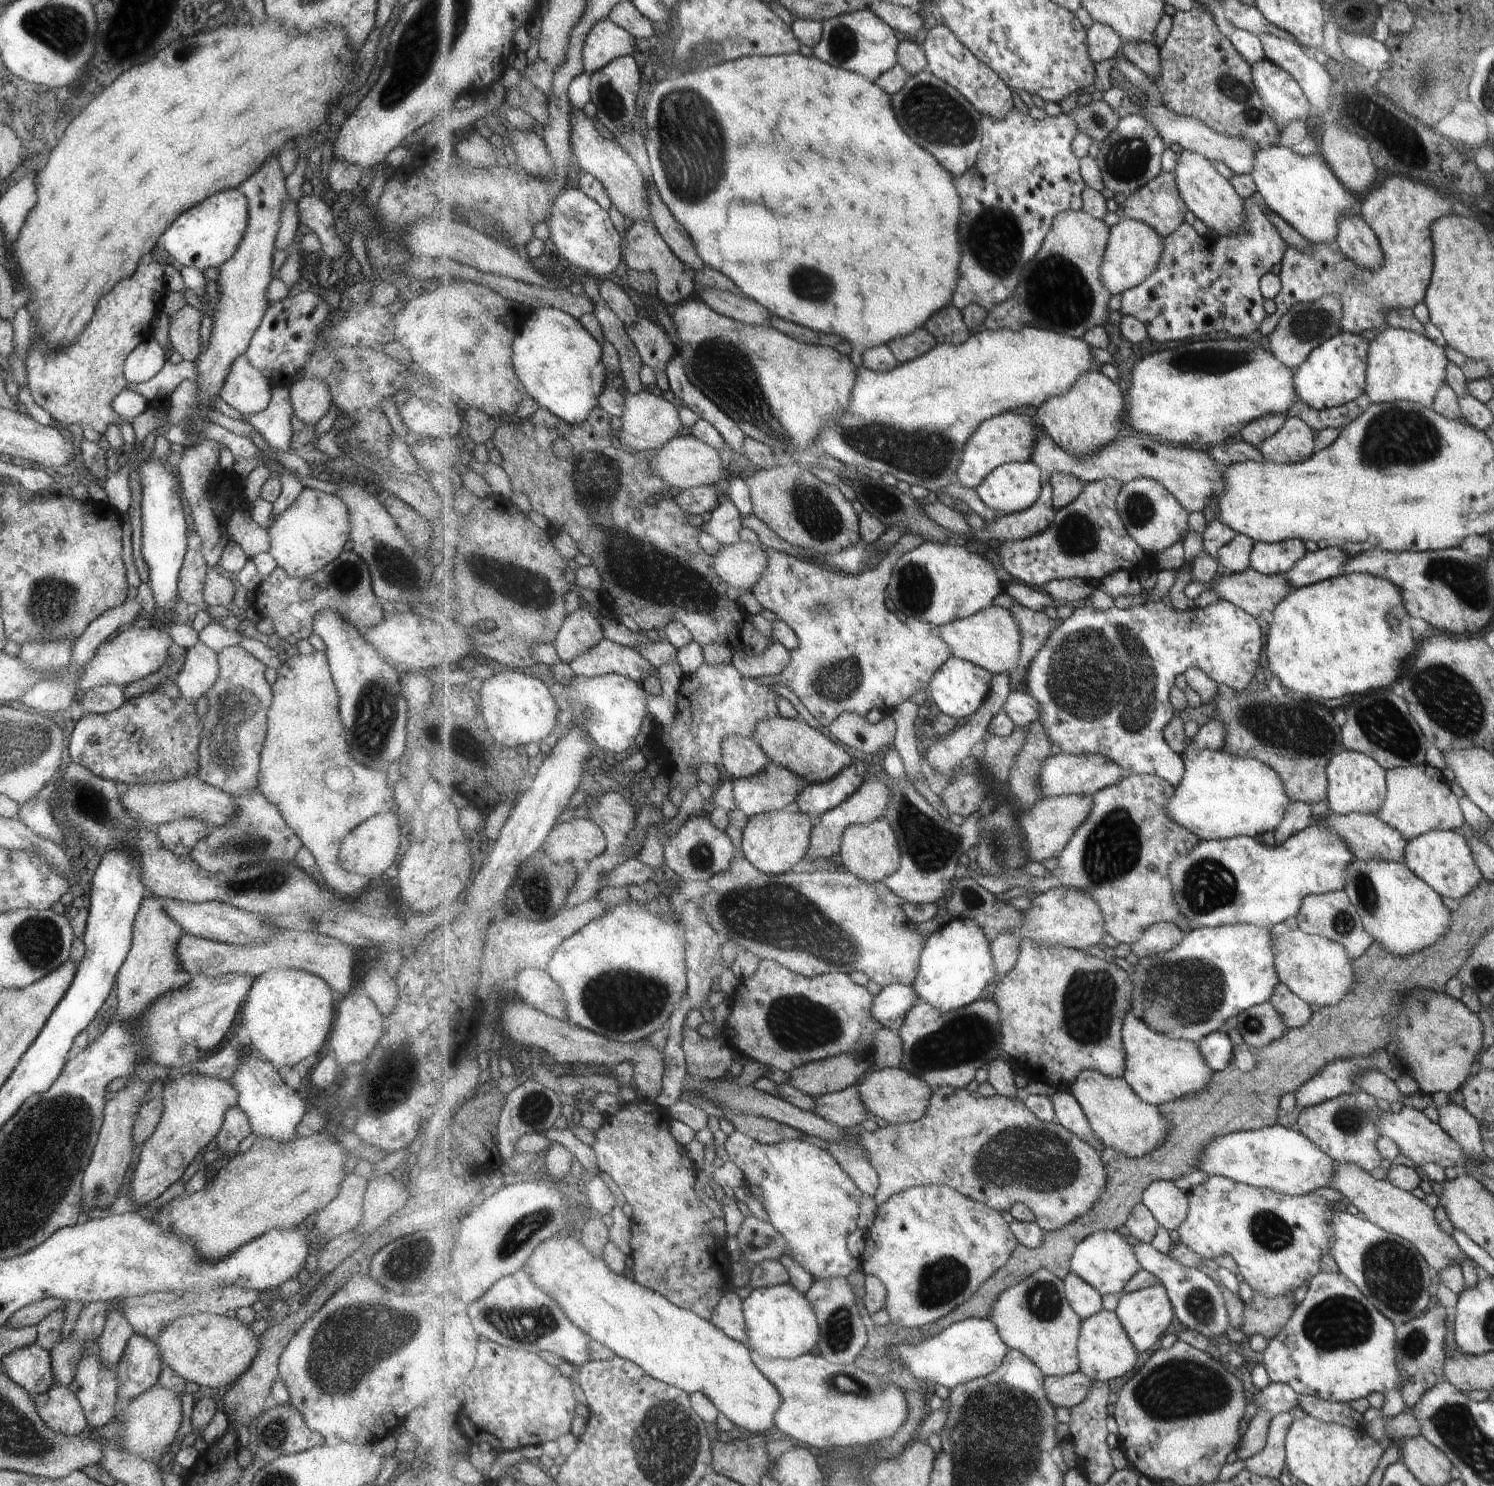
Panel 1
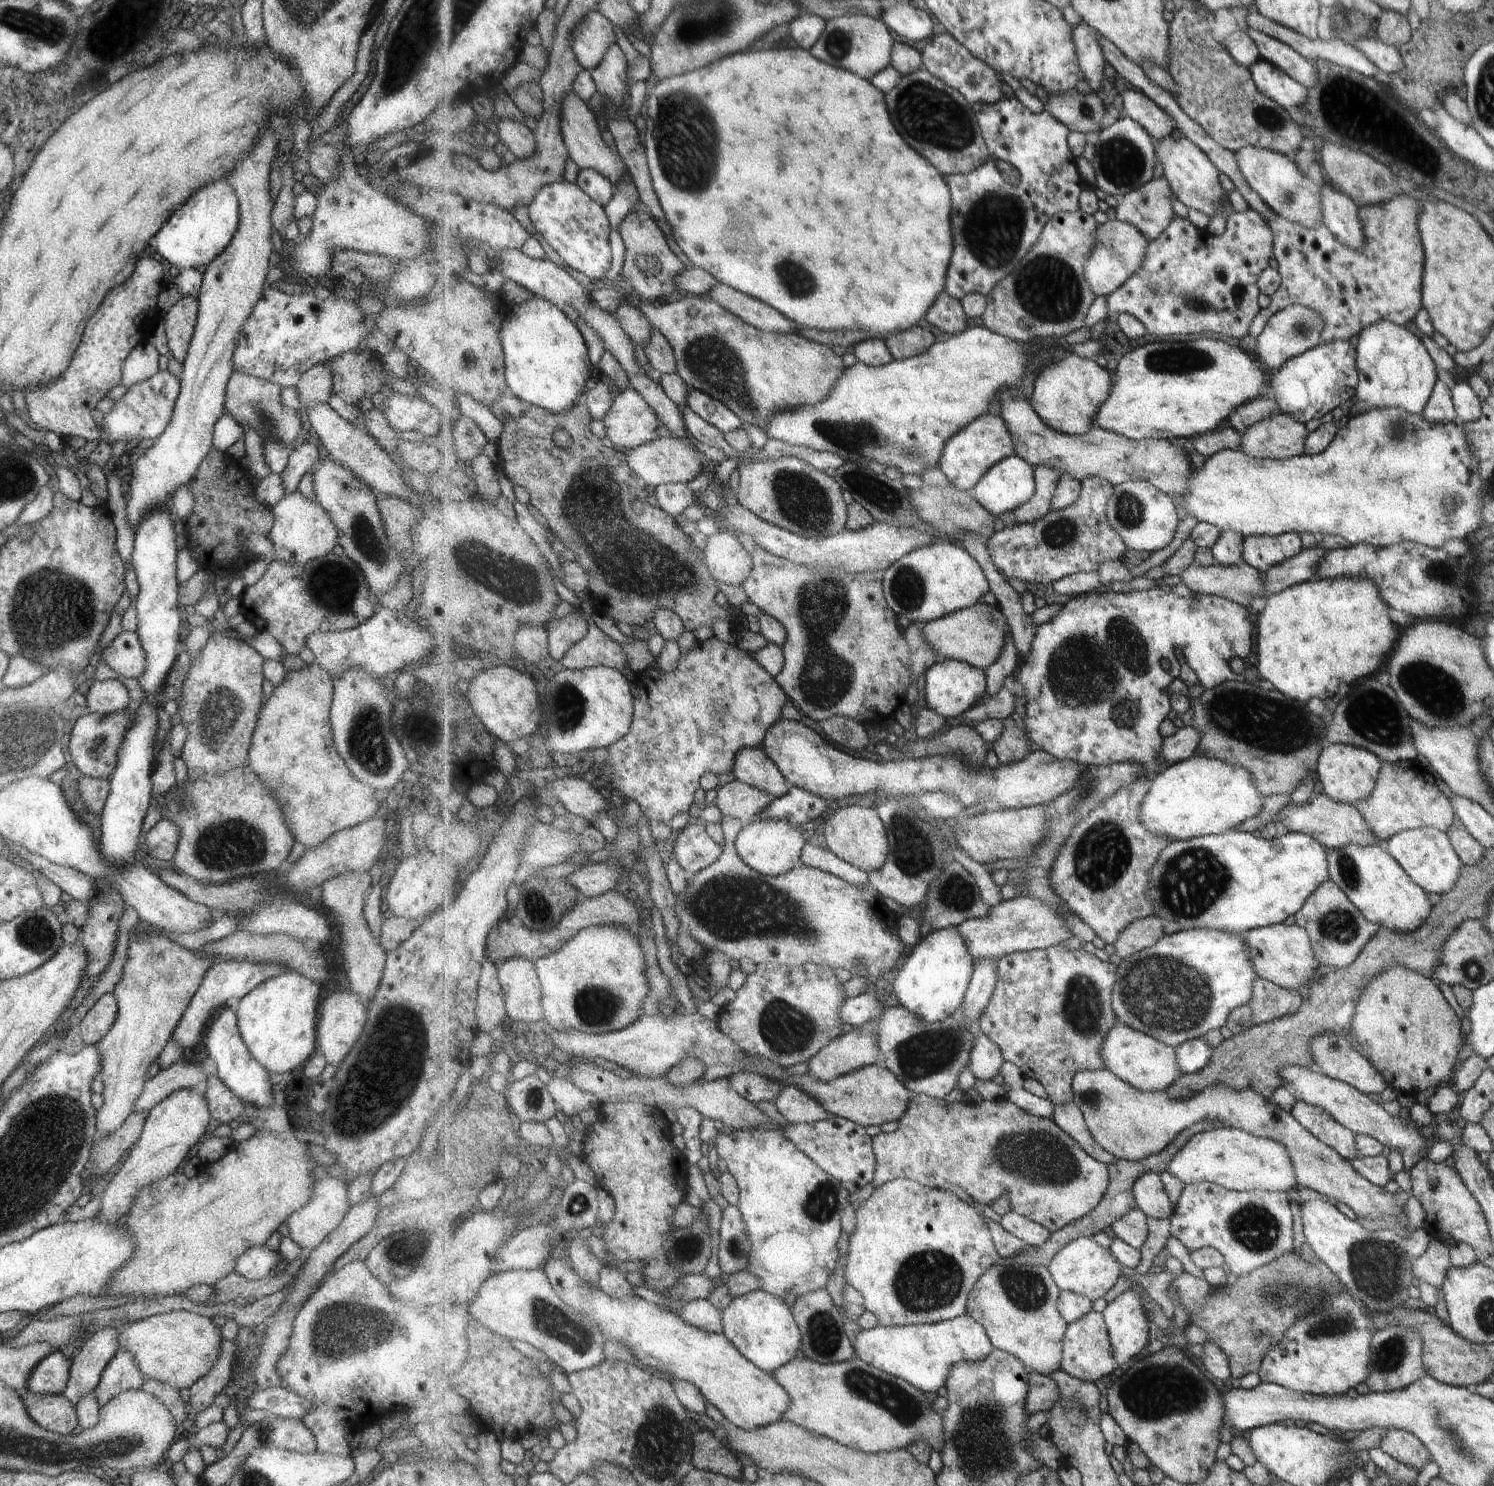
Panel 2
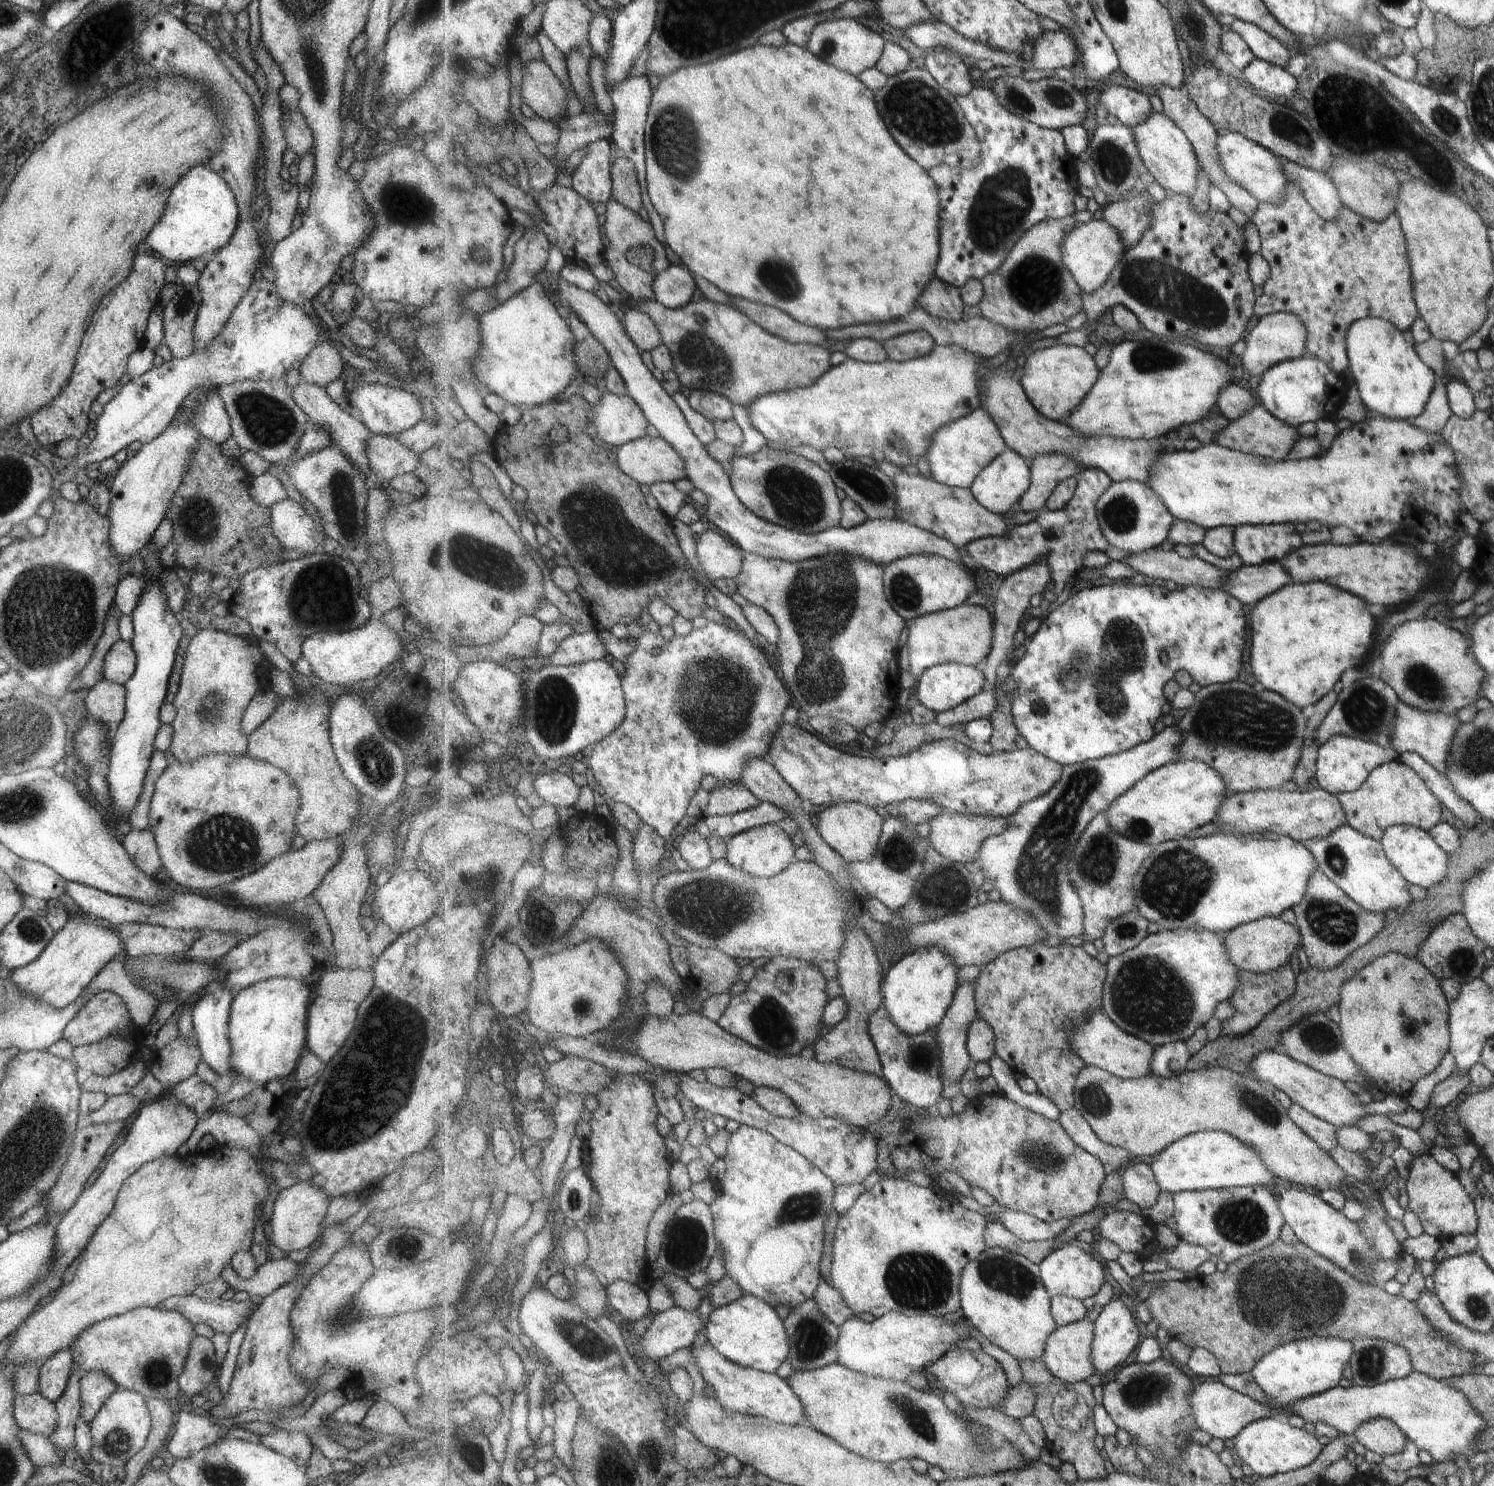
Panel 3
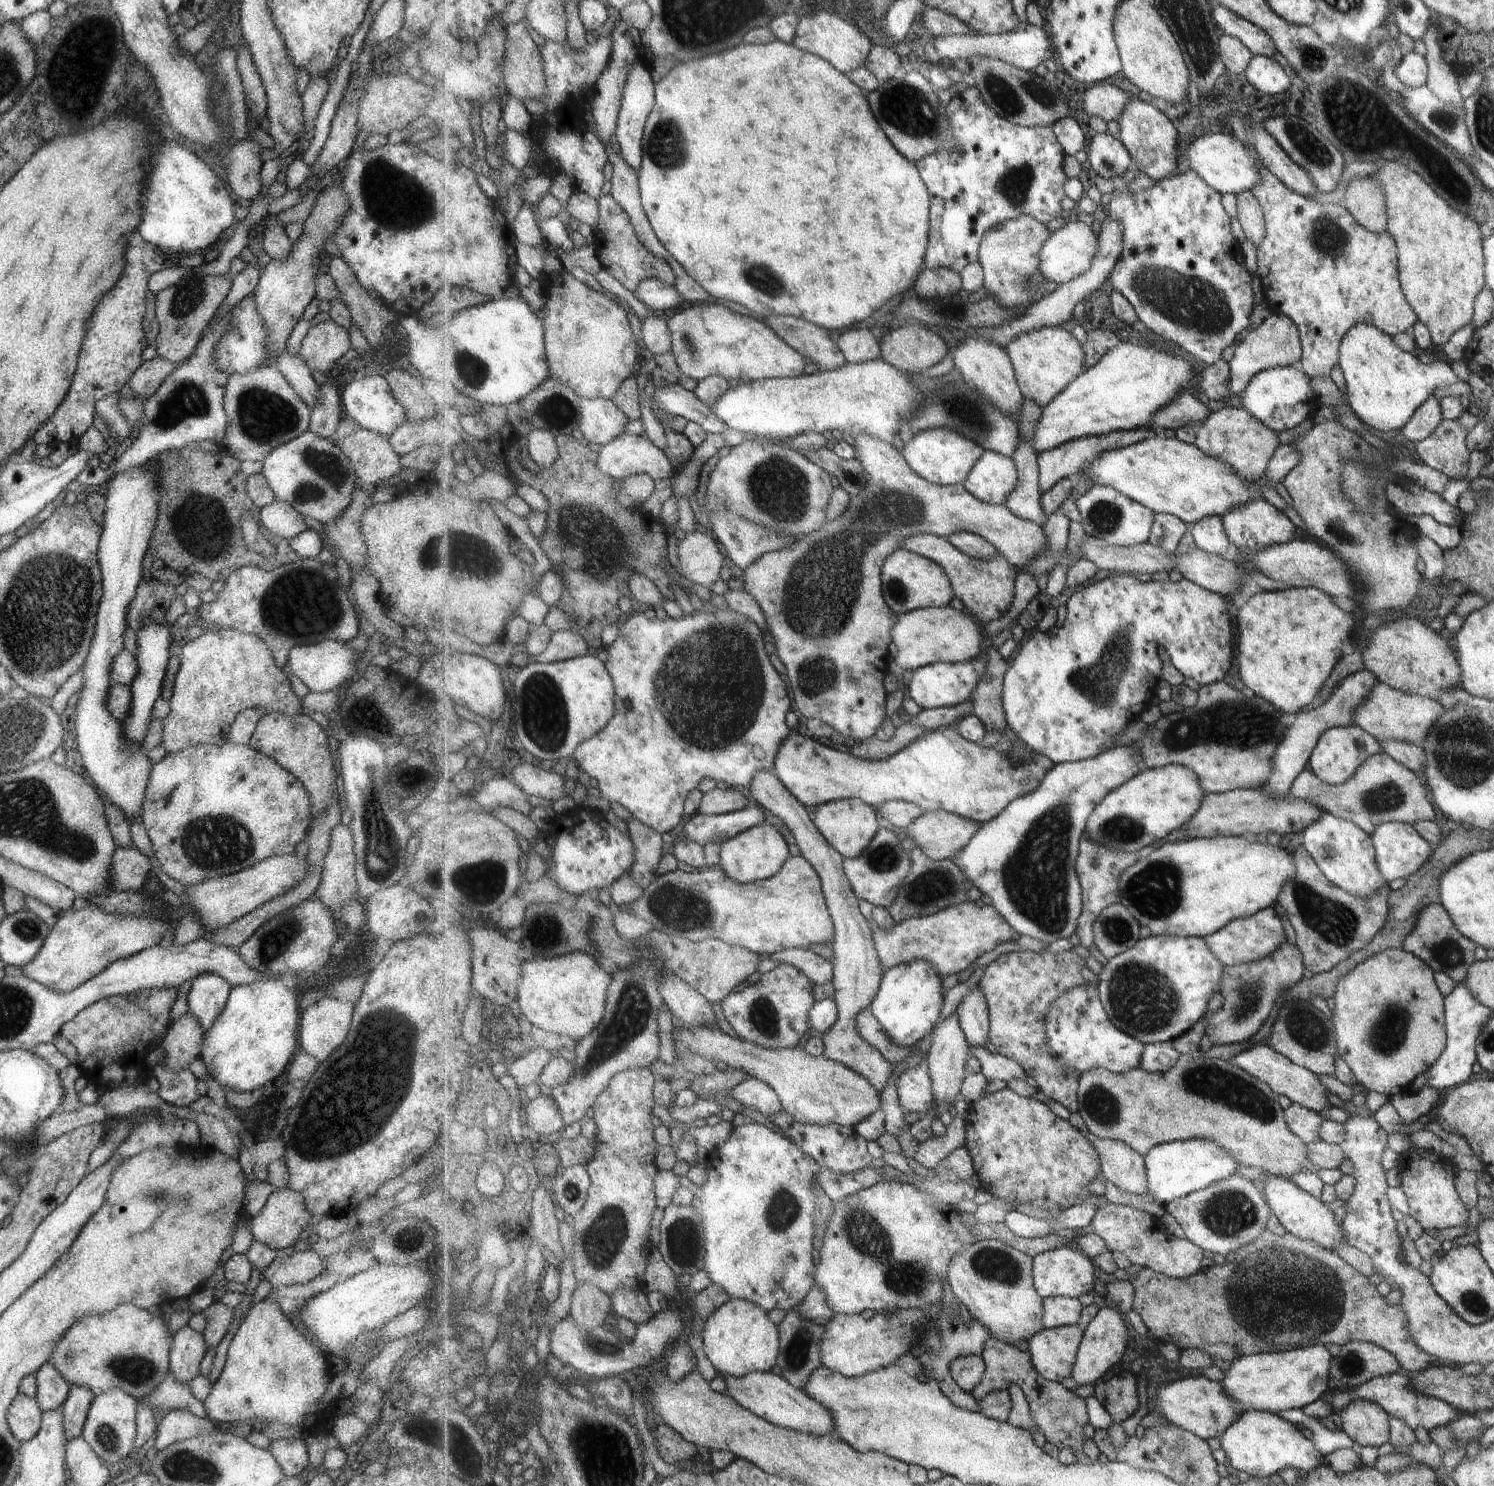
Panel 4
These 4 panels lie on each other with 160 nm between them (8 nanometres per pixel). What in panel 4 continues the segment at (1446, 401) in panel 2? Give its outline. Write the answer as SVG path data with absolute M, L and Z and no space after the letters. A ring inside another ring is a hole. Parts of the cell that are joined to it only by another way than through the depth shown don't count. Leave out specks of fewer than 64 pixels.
M1433 395L1420 404L1409 420L1401 427L1401 434L1412 443L1423 440L1430 432L1435 430L1442 419L1440 406Z

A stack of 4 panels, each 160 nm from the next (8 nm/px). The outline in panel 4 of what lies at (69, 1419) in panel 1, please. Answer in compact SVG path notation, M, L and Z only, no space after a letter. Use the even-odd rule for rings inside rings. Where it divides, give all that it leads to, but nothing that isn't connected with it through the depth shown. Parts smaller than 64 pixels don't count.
M17 1393L7 1407L6 1421L11 1434L20 1441L29 1440L40 1427L42 1410L34 1397Z

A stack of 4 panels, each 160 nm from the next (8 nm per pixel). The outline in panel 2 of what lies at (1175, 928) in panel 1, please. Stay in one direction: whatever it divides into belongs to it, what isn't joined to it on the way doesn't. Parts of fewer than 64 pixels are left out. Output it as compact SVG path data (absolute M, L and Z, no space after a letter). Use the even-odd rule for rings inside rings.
M1159 916L1136 920L1114 944L1116 953L1126 959L1136 952L1155 946L1166 935L1163 932L1164 925L1165 921Z

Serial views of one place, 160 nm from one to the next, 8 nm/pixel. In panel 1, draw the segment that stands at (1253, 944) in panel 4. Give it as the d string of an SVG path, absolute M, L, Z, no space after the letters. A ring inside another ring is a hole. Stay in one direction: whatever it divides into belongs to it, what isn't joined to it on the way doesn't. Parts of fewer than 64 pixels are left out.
M1283 922L1275 924L1270 930L1272 952L1274 953L1274 969L1278 975L1278 982L1284 984L1297 998L1308 1005L1328 1007L1337 1004L1351 988L1352 961L1345 954L1343 947L1321 935L1310 935L1297 928L1291 930Z

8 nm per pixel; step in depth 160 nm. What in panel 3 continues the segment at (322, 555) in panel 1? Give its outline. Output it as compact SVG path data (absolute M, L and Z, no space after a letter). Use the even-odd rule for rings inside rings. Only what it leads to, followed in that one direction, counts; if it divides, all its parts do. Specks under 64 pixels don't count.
M285 497L269 510L269 530L281 548L299 550L304 555L321 552L321 523L316 525L301 505Z

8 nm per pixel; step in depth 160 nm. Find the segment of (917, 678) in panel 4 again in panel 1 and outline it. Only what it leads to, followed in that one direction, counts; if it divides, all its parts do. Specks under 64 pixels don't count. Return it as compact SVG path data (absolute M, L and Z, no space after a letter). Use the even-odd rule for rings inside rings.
M952 656L942 668L939 668L938 672L935 672L929 693L944 714L951 718L967 718L967 716L975 715L979 708L983 707L983 702L990 695L991 680L994 680L991 672L970 661Z

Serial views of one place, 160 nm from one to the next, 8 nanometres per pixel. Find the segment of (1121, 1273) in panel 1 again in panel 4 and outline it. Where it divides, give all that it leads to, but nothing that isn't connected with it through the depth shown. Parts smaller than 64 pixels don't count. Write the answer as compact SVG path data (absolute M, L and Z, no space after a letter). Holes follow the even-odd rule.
M1073 1245L1058 1247L1034 1258L1034 1285L1043 1298L1062 1296L1076 1299L1094 1290L1096 1269L1092 1259Z

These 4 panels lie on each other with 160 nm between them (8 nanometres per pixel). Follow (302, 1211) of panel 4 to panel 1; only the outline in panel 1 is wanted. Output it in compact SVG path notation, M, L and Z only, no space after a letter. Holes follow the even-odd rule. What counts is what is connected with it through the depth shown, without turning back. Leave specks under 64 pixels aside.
M354 1174L347 1175L339 1183L339 1190L335 1198L309 1218L307 1223L313 1226L323 1242L329 1240L331 1237L350 1231L356 1226L362 1215L363 1195L367 1185L368 1183L365 1178Z

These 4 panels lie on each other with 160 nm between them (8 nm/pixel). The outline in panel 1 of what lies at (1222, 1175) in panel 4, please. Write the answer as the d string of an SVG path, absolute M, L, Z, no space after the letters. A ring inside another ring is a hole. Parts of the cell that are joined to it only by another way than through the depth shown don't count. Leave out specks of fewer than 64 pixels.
M1271 1125L1257 1130L1241 1130L1217 1137L1198 1161L1199 1171L1223 1175L1232 1181L1257 1188L1271 1189L1284 1195L1301 1196L1317 1188L1330 1186L1334 1160L1301 1133L1283 1126Z

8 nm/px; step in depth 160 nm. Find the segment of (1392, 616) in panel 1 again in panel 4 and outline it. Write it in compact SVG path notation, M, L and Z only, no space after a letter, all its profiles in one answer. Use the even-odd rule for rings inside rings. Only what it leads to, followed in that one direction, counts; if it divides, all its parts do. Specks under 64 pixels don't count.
M1313 587L1289 588L1280 591L1261 591L1251 596L1235 610L1236 656L1239 678L1249 692L1267 700L1284 713L1299 713L1305 706L1314 705L1321 685L1342 657L1341 642L1352 638L1351 614L1337 608L1338 603Z

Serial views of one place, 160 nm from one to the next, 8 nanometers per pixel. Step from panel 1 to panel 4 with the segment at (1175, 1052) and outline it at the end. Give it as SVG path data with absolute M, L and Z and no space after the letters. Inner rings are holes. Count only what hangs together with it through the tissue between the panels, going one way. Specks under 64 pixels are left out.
M1092 984L1071 989L1052 1004L1046 1018L1046 1035L1055 1056L1079 1074L1097 1067L1117 1074L1138 1069L1146 1047L1114 1024L1102 1005L1098 986Z

